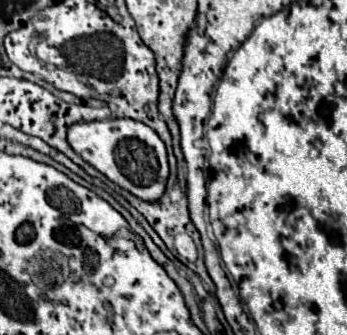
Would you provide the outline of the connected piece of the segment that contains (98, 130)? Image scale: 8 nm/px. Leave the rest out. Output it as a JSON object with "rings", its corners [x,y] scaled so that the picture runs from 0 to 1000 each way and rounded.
{"rings":[[[300,355],[265,367],[207,373],[196,391],[196,427],[207,445],[271,504],[305,522],[317,540],[375,570],[409,600],[455,600],[473,582],[490,522],[478,433],[455,397],[386,355]]]}

